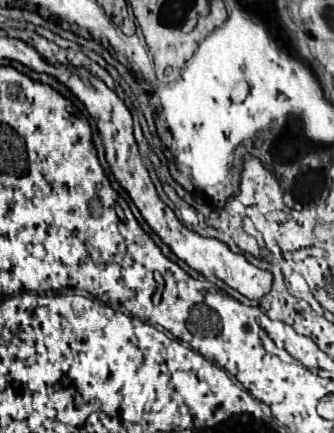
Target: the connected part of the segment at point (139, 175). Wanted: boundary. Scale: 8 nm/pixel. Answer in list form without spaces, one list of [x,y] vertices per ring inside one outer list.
[[[71,67],[71,81],[67,79],[67,83],[69,83],[67,87],[71,87],[71,91],[79,97],[79,101],[87,107],[89,115],[97,121],[97,129],[99,129],[103,145],[105,145],[105,157],[107,157],[107,163],[111,167],[111,173],[115,175],[119,185],[129,193],[129,197],[133,199],[133,203],[141,211],[143,219],[149,223],[149,227],[171,247],[171,251],[179,259],[183,259],[191,269],[199,271],[205,279],[217,277],[217,279],[225,281],[229,287],[237,289],[247,299],[261,299],[263,295],[267,295],[271,291],[271,283],[273,283],[273,275],[269,271],[255,267],[253,263],[247,261],[245,255],[233,253],[223,241],[211,239],[211,237],[201,237],[199,233],[187,229],[175,217],[173,209],[169,209],[161,201],[161,197],[157,195],[155,185],[145,169],[145,163],[139,155],[139,149],[137,149],[137,143],[133,137],[131,113],[125,107],[125,103],[115,95],[115,91],[111,91],[101,79],[93,77],[83,67]]]

